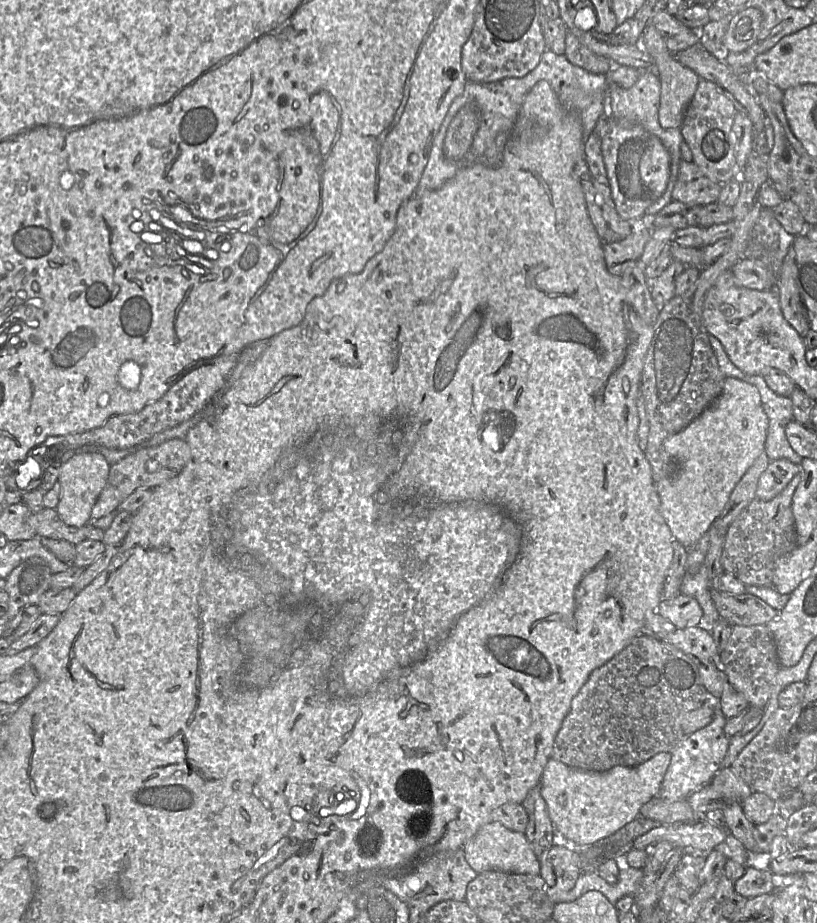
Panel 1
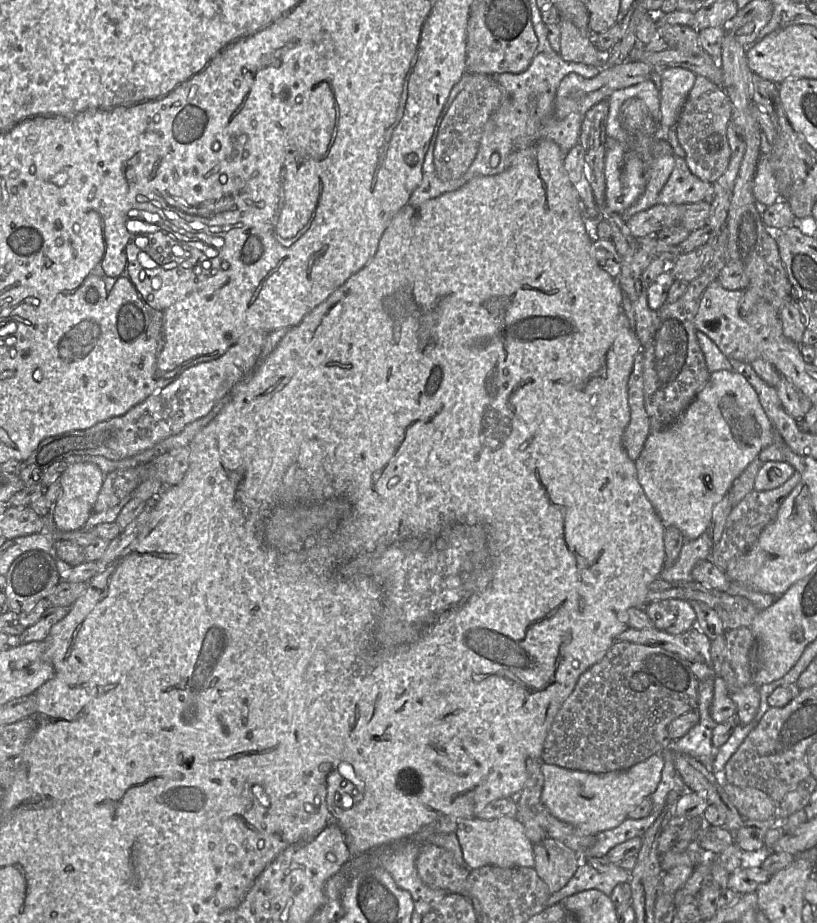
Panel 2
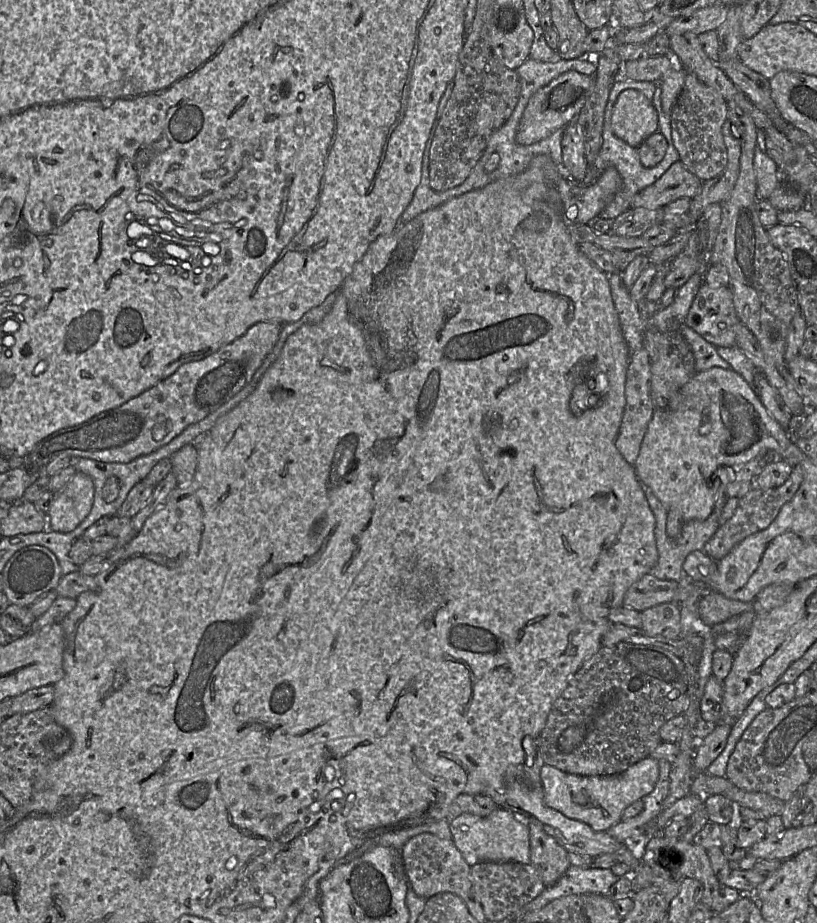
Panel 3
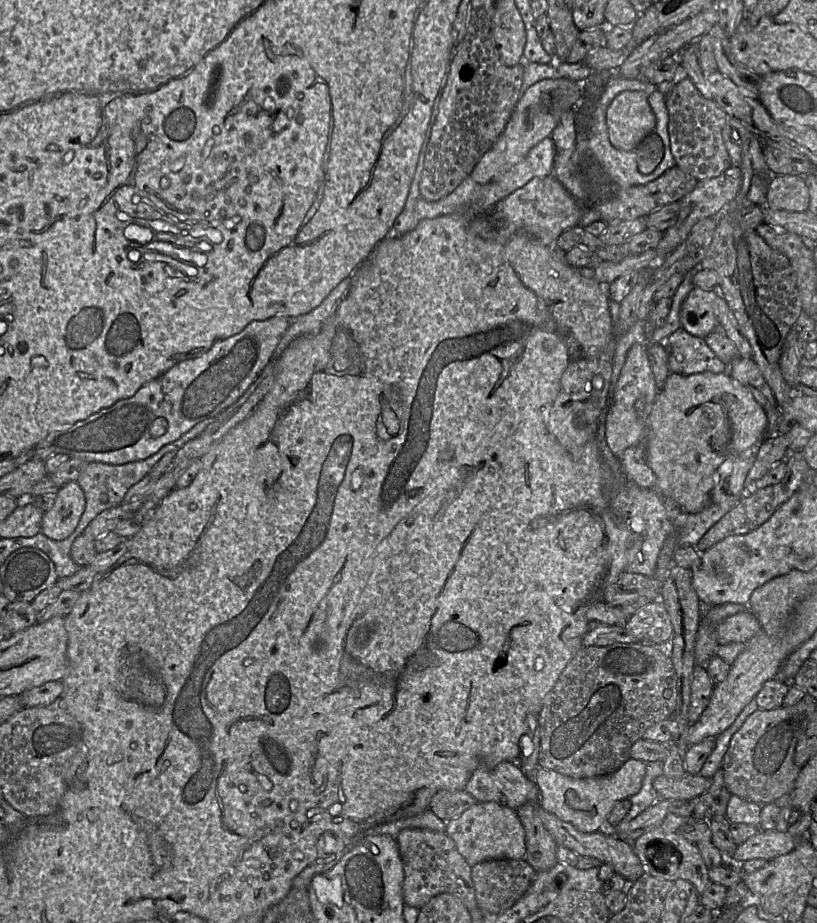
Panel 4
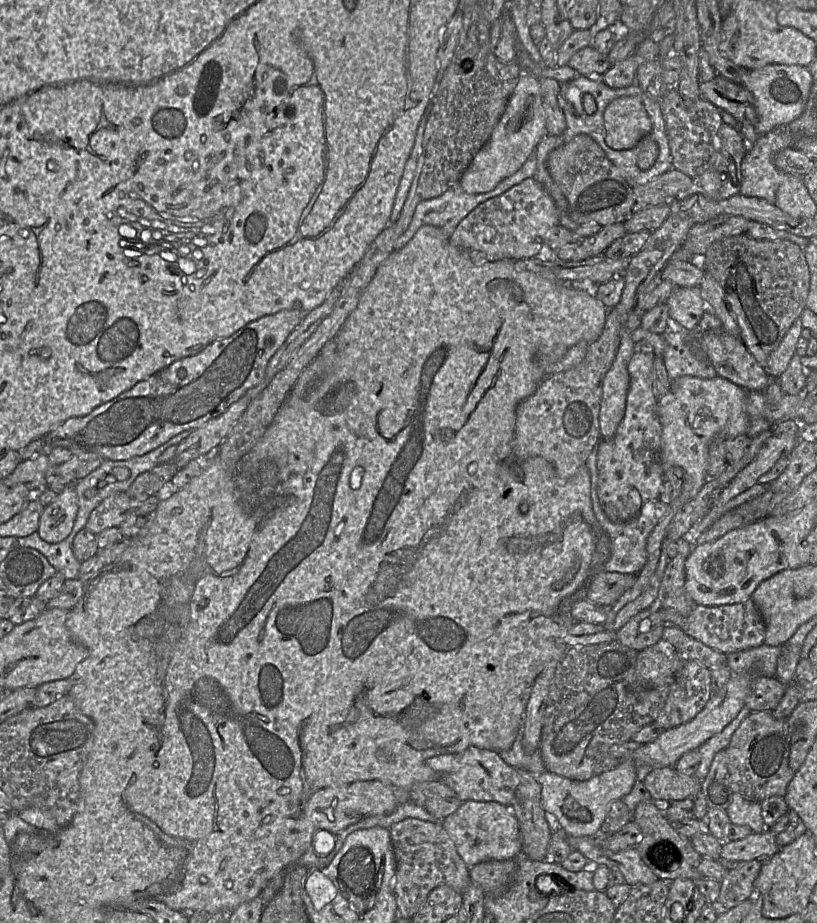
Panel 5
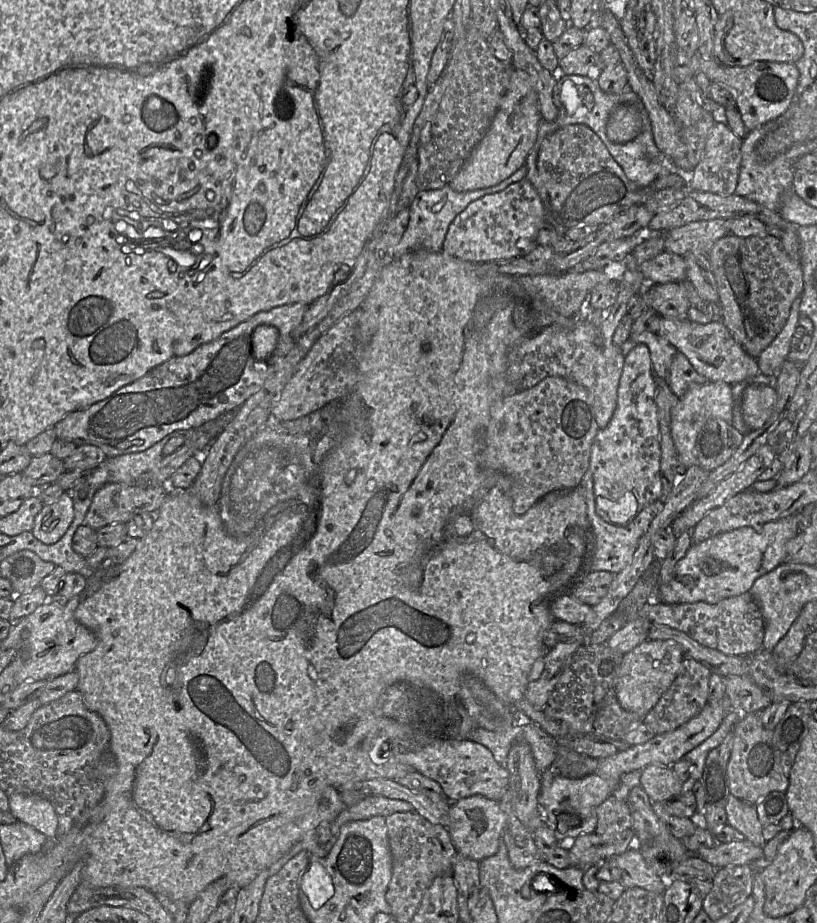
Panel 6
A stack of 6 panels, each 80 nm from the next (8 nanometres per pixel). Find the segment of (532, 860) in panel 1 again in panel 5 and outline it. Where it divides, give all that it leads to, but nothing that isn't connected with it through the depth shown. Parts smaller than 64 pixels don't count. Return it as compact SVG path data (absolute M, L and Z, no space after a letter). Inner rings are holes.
M464 801L453 814L442 821L442 826L469 868L483 861L511 860L522 854L519 822L509 807L498 802Z

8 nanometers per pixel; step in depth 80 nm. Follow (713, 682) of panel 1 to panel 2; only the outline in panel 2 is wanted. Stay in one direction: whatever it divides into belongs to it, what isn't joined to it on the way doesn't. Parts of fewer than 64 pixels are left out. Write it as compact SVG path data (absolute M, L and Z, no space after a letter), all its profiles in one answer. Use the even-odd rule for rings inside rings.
M628 627L616 641L659 646L673 652L689 662L692 671L700 681L714 679L717 676L710 653L712 641L698 629L691 628L682 634L674 635L655 628Z

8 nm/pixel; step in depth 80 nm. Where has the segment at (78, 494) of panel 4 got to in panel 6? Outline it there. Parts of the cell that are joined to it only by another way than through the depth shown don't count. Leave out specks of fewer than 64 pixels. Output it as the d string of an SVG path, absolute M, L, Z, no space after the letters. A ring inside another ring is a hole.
M64 492L55 502L43 506L31 532L43 544L52 545L64 536L73 519L73 500L69 492Z

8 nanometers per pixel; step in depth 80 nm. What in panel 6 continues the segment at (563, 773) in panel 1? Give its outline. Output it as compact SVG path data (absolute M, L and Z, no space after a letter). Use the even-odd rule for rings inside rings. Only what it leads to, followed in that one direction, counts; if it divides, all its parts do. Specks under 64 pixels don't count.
M595 774L579 779L555 775L550 787L540 791L538 796L542 819L559 842L566 838L575 839L592 834L597 825L596 808L612 795L618 784L619 779L603 779Z

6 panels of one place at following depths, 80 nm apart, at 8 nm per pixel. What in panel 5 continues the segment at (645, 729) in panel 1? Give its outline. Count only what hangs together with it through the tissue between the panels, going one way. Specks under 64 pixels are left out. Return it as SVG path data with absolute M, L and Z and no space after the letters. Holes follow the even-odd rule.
M618 641L568 648L550 686L543 716L540 751L547 771L579 781L610 771L621 763L610 754L610 747L631 741L641 728L654 722L666 703L671 685L644 687L635 669L638 652Z

